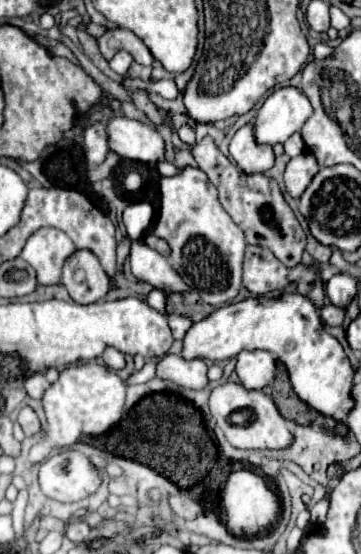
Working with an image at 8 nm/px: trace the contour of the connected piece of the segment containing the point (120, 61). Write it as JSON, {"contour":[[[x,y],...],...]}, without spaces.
{"contour":[[[120,50],[120,52],[116,52],[114,58],[110,60],[110,68],[112,68],[112,70],[128,70],[130,62],[132,62],[132,56],[130,56],[126,50]]]}

